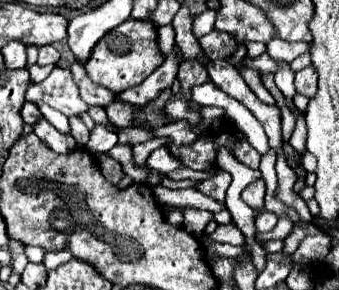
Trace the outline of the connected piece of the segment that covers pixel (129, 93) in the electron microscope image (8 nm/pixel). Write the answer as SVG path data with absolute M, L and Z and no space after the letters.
M173 47L173 51L167 55L165 63L159 69L155 69L141 85L115 95L115 101L133 103L133 105L145 105L145 103L153 101L155 97L159 97L161 91L173 87L177 69L179 69L179 51L177 51L177 47Z

